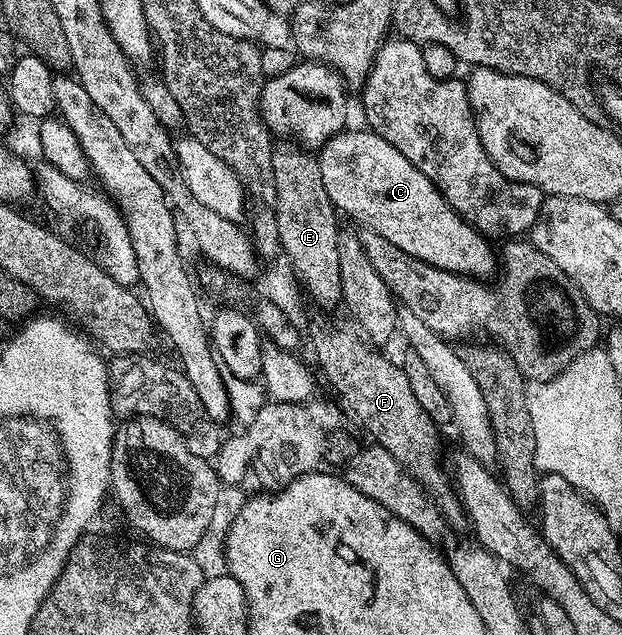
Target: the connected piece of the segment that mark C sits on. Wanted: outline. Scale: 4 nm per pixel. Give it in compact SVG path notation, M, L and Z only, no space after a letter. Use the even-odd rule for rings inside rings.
M343 131L328 139L321 146L317 154L318 166L320 167L320 179L324 179L324 191L328 191L328 199L334 204L339 214L351 217L359 221L359 226L376 231L376 235L384 235L388 243L396 243L400 251L428 263L432 267L440 267L444 271L461 273L464 277L486 279L490 272L496 269L496 253L490 250L491 242L483 237L477 229L473 229L457 211L445 201L433 183L388 139L373 131L366 133L350 133Z

